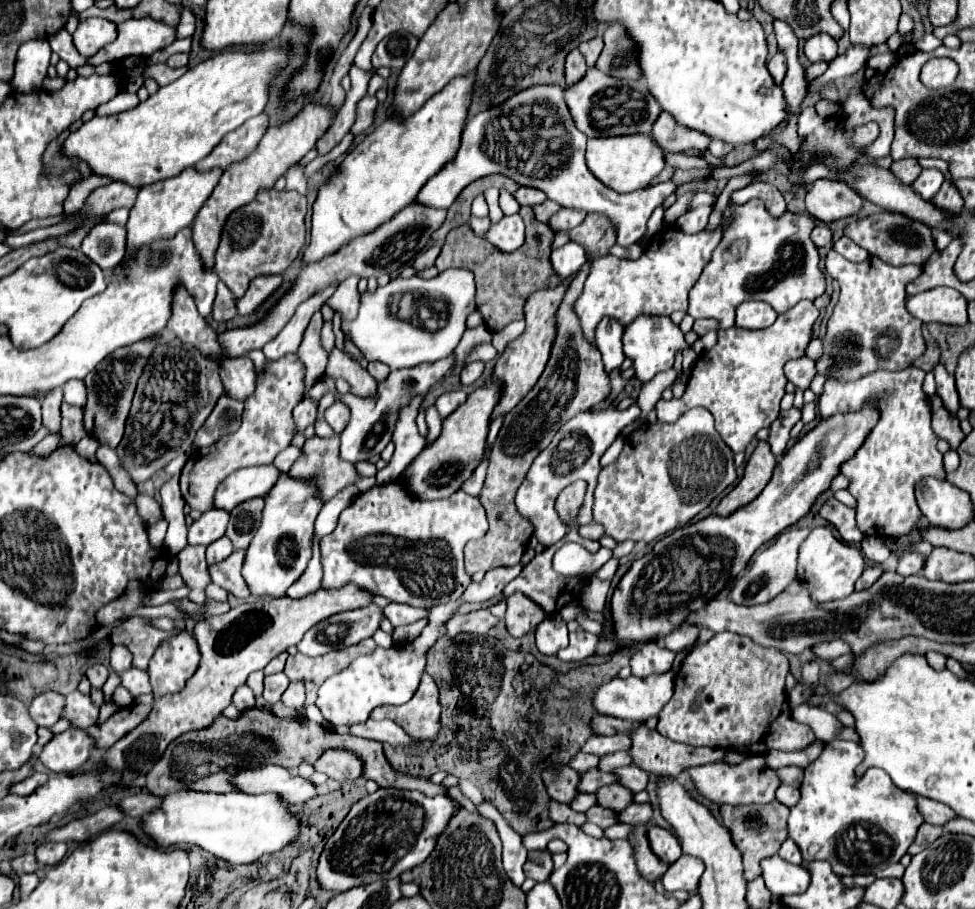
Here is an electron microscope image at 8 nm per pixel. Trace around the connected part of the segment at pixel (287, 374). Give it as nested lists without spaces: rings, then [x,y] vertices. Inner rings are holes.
[[[286,355],[278,361],[268,361],[262,371],[258,371],[256,377],[256,389],[254,393],[244,401],[244,413],[242,413],[242,425],[236,433],[228,433],[220,437],[210,449],[196,449],[180,475],[180,489],[184,501],[200,511],[206,513],[212,509],[212,497],[218,487],[218,483],[228,477],[230,473],[250,467],[250,465],[270,465],[274,457],[286,449],[296,435],[296,425],[292,419],[292,409],[298,405],[298,401],[304,397],[304,363],[298,359],[298,355]]]

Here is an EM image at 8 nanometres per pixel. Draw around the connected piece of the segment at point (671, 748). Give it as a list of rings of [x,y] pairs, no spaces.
[[[646,725],[634,733],[634,763],[648,773],[678,777],[684,769],[720,761],[724,753],[724,749],[690,747],[670,741]]]

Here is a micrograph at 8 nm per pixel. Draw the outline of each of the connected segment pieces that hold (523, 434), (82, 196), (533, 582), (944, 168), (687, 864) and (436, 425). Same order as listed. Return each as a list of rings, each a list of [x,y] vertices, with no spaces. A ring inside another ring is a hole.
[[[590,261],[578,271],[558,309],[558,335],[552,347],[552,359],[548,361],[534,389],[530,389],[530,393],[504,417],[504,425],[488,455],[490,463],[488,463],[484,489],[480,493],[480,503],[486,509],[490,527],[482,539],[470,541],[464,547],[466,571],[470,575],[478,571],[490,571],[494,567],[520,563],[520,557],[526,551],[526,545],[534,531],[534,525],[530,523],[530,519],[520,515],[514,505],[514,495],[526,471],[568,419],[572,419],[580,411],[592,409],[596,403],[604,401],[610,395],[610,381],[608,381],[608,375],[604,373],[602,357],[598,349],[592,349],[592,345],[584,345],[584,339],[580,337],[580,325],[576,321],[576,313],[572,313],[572,303],[580,295],[584,277],[588,275],[588,265]]]
[[[92,175],[92,177],[88,177],[88,179],[78,181],[78,183],[70,189],[70,195],[68,195],[68,197],[66,197],[66,201],[64,201],[64,213],[68,213],[68,215],[78,213],[78,211],[82,209],[84,201],[86,201],[86,197],[88,197],[94,189],[109,185],[112,182],[113,180],[109,177],[97,175]]]
[[[572,527],[572,529],[570,529],[570,533],[568,533],[562,541],[558,541],[558,543],[554,543],[554,545],[546,547],[542,553],[536,553],[536,557],[534,557],[534,559],[532,559],[532,561],[530,561],[530,563],[522,569],[522,573],[506,585],[504,595],[508,597],[508,595],[512,595],[512,593],[520,591],[520,593],[524,593],[528,599],[532,599],[538,607],[542,607],[542,611],[544,611],[546,615],[558,613],[564,605],[568,605],[568,603],[576,601],[576,599],[580,597],[580,587],[578,587],[578,581],[580,581],[580,579],[574,579],[574,587],[568,587],[568,577],[562,577],[560,573],[556,573],[556,571],[552,569],[552,557],[554,557],[554,553],[556,553],[562,545],[572,543],[572,541],[574,541],[574,543],[580,543],[580,545],[582,545],[584,549],[588,549],[590,553],[596,553],[596,551],[600,549],[598,541],[592,541],[592,539],[584,539],[584,537],[580,537],[580,535],[578,535],[578,529],[576,529],[576,527]]]
[[[922,158],[918,159],[918,163],[922,165],[922,168],[937,168],[942,171],[945,175],[945,178],[951,178],[950,173],[948,173],[948,164],[942,159],[936,158]]]
[[[680,857],[664,873],[662,885],[666,891],[696,891],[696,885],[700,883],[700,873],[704,873],[702,861],[696,861],[694,857]]]
[[[434,405],[429,406],[426,409],[425,419],[426,423],[428,423],[428,435],[426,435],[426,445],[430,445],[430,443],[434,443],[434,441],[438,439],[440,431],[442,431],[442,419],[438,411],[436,411],[436,407]]]

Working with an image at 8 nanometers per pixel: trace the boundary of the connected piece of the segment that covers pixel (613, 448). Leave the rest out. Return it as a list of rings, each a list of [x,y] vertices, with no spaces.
[[[618,437],[618,439],[616,439],[616,441],[614,441],[614,443],[612,443],[612,445],[606,449],[606,453],[604,453],[604,455],[602,455],[602,459],[600,459],[600,465],[602,465],[602,467],[610,465],[610,463],[612,463],[612,461],[614,461],[614,459],[620,455],[622,441],[624,441],[624,439],[622,439],[622,437]]]

